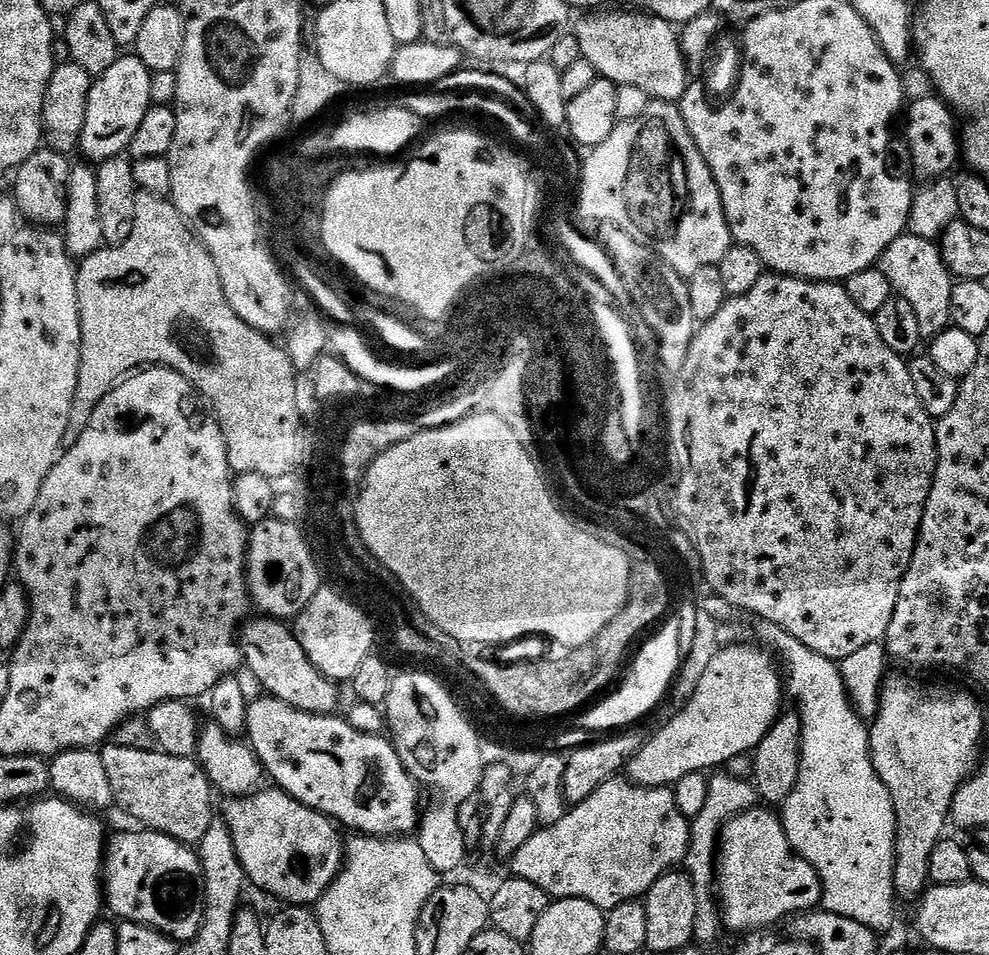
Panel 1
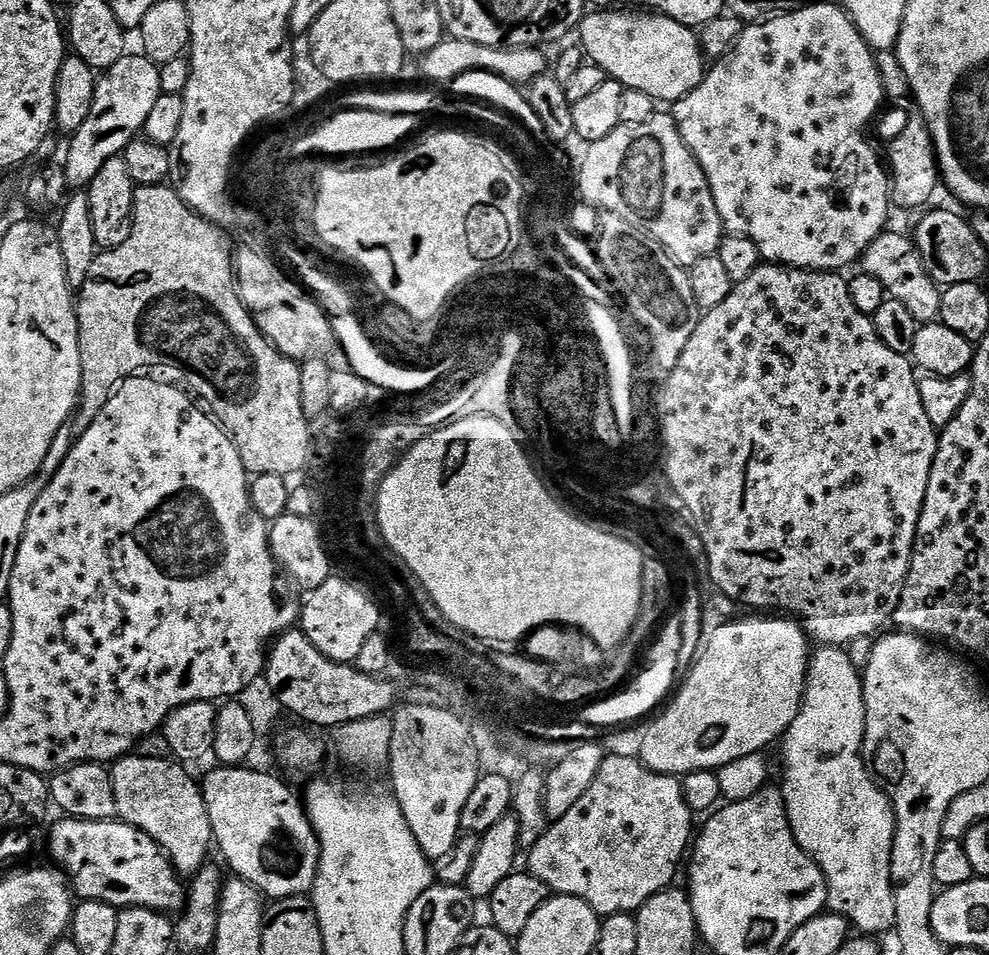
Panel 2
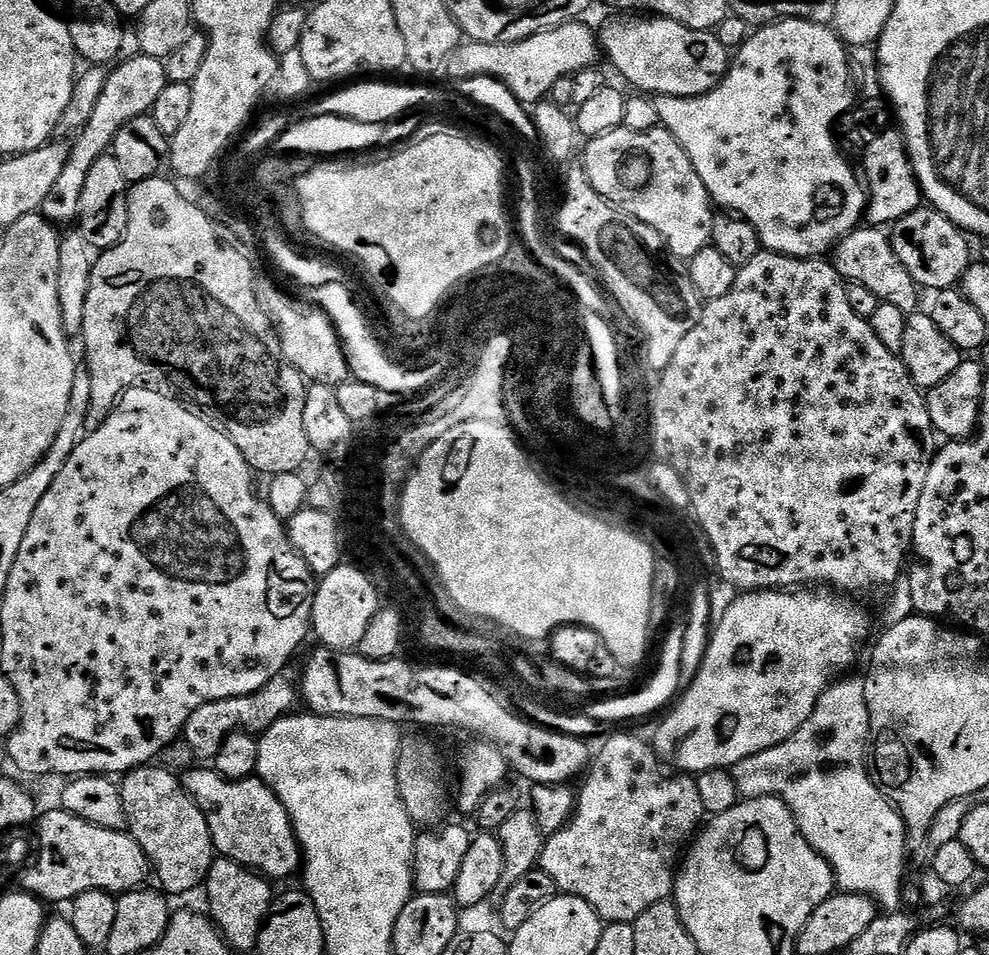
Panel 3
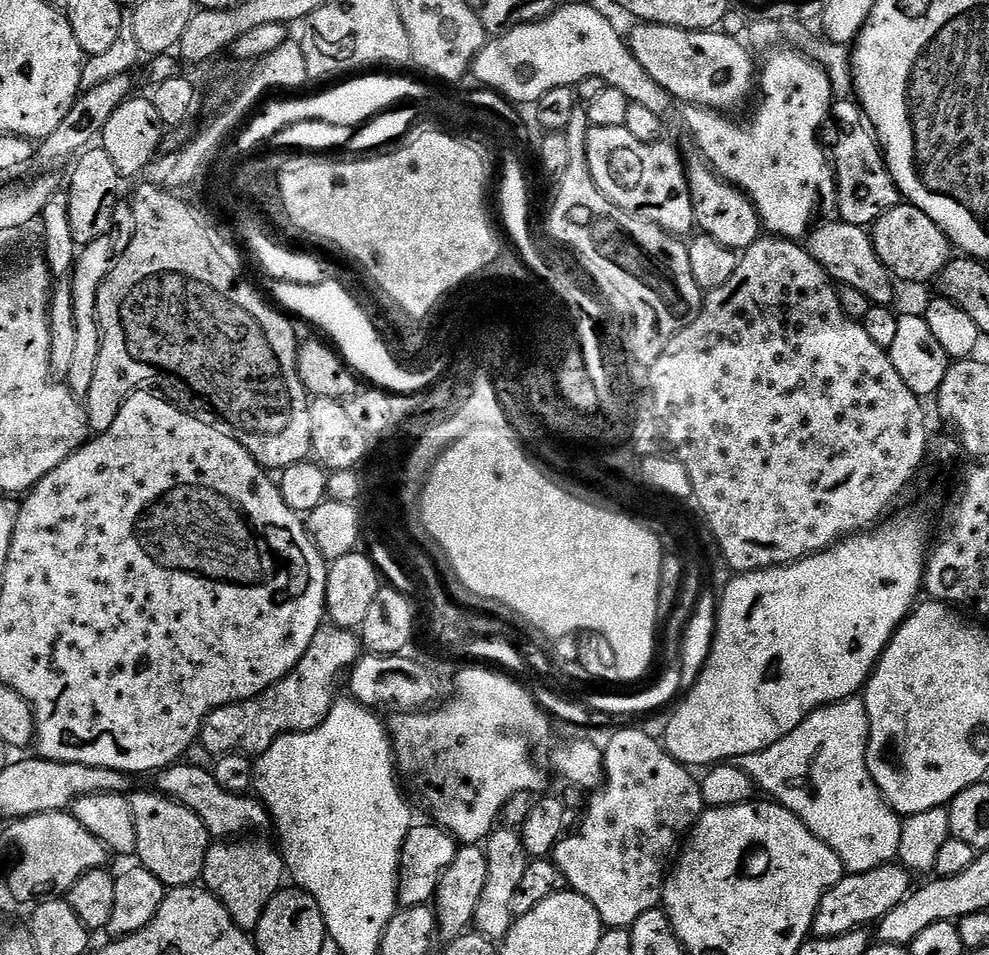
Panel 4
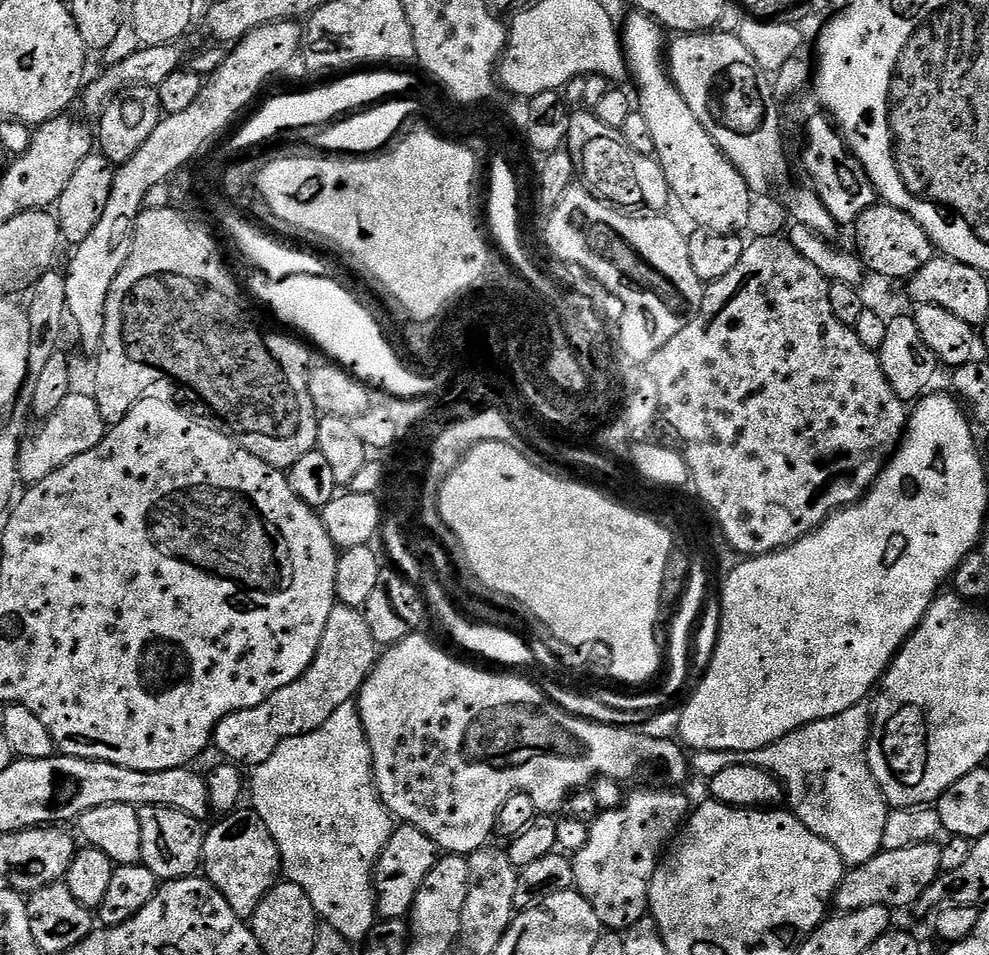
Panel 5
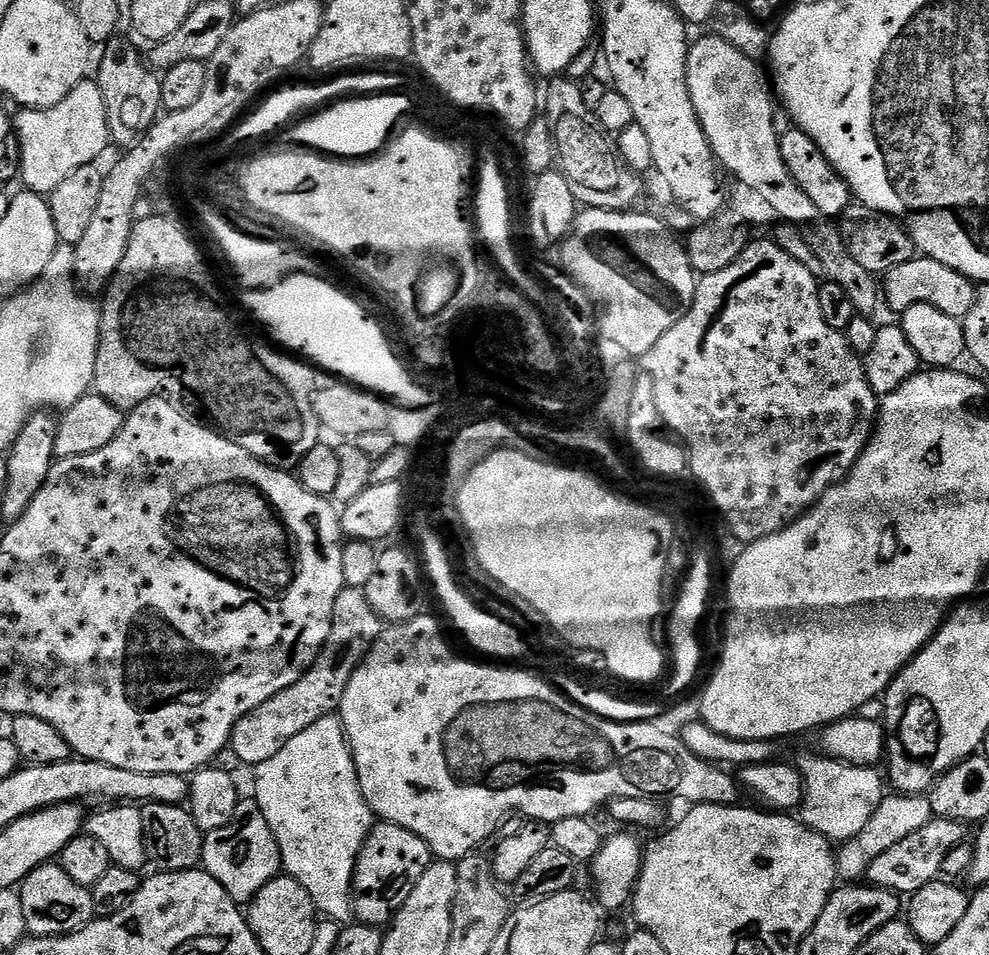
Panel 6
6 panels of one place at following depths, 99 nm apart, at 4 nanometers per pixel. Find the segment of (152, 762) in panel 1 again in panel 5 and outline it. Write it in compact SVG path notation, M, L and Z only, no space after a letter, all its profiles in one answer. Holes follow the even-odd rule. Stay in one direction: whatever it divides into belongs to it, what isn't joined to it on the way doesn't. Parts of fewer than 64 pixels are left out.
M146 806L140 809L142 822L142 863L156 875L157 881L185 880L188 876L197 875L204 863L204 838L206 828L201 821L194 819L182 810L166 806Z

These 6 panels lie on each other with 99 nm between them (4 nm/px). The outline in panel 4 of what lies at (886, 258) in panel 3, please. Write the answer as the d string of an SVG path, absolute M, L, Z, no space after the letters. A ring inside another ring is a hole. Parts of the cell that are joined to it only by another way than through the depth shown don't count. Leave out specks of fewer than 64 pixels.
M843 222L824 223L817 223L806 237L810 258L814 258L814 262L818 262L822 270L826 270L828 279L837 285L854 286L854 290L866 294L866 298L870 298L873 304L891 305L892 299L896 296L897 285L882 258L878 258L869 229L850 226Z

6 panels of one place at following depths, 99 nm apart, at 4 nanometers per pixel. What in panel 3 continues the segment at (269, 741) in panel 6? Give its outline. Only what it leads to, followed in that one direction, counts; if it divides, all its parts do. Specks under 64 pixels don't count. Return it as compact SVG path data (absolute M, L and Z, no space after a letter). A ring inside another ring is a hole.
M288 675L275 676L265 688L249 696L226 698L218 702L206 702L206 706L198 706L198 710L190 714L182 733L182 739L190 744L197 761L215 761L218 750L222 750L222 742L226 742L230 734L238 731L259 734L274 726L274 722L278 722L283 716L289 715L295 709L292 707L296 700L298 704L298 680L295 675Z

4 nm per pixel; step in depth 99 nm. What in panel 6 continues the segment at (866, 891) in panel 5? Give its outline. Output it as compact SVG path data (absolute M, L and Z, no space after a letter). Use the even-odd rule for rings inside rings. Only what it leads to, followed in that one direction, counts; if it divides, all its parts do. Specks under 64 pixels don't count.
M935 817L914 834L902 838L898 846L890 846L890 850L878 854L878 858L874 858L868 867L867 883L873 888L884 888L897 894L911 894L922 890L922 886L926 886L943 873L950 850L965 843L969 839L968 832L969 829L960 820Z

